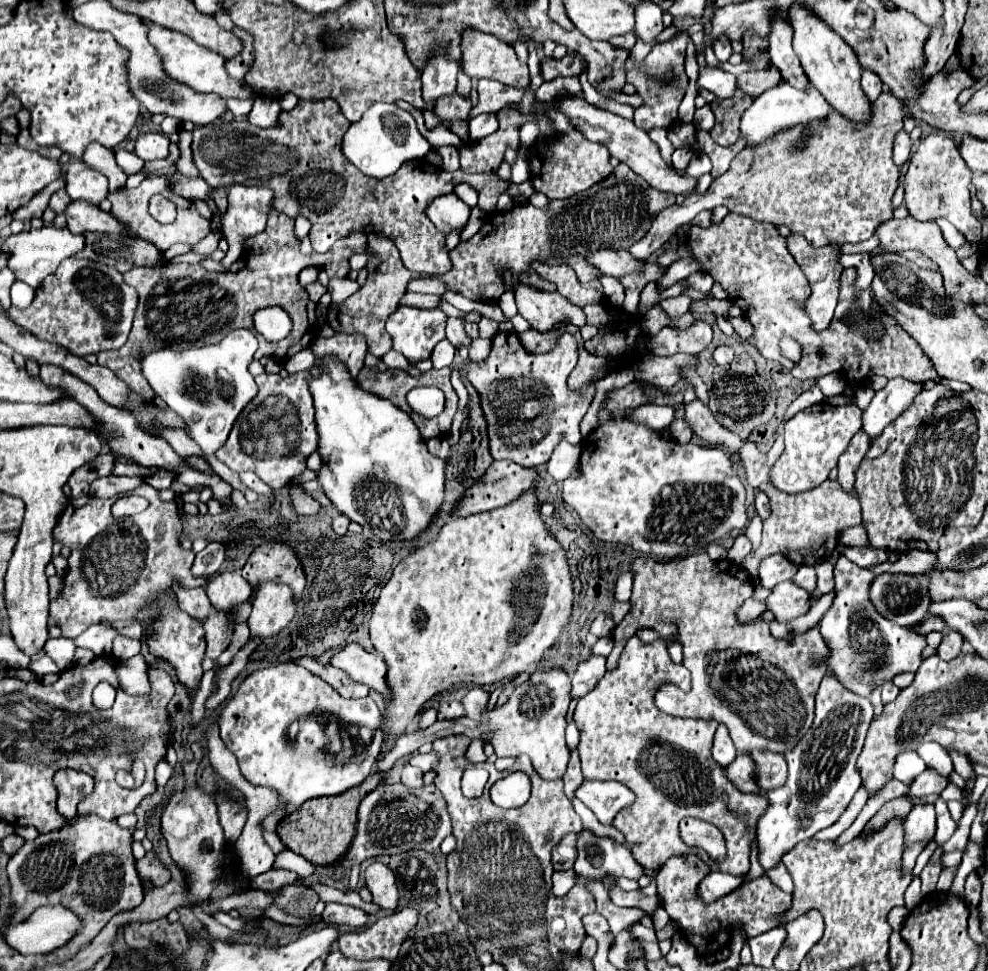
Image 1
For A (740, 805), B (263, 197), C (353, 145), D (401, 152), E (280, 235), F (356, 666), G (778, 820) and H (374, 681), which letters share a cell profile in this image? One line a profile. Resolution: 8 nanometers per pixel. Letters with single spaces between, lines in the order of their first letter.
A
B
C D
E
F H
G

